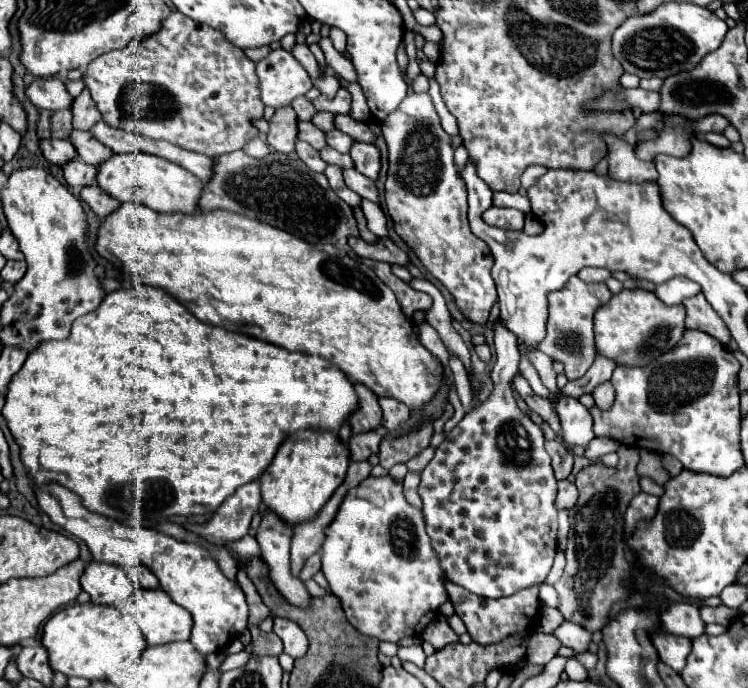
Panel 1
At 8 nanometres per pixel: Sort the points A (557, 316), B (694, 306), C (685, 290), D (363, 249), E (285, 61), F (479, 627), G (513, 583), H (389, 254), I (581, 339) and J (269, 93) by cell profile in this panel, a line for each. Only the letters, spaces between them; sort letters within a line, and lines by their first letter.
A I
B
C
D H
E J
F
G

